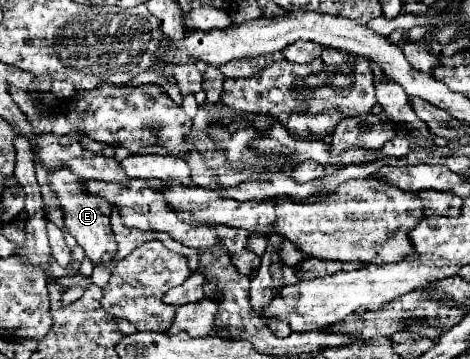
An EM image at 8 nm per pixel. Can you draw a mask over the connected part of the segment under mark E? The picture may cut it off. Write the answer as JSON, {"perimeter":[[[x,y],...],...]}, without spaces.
{"perimeter":[[[58,168],[58,170],[50,172],[50,186],[56,192],[58,204],[64,208],[64,224],[66,224],[66,228],[76,238],[78,246],[84,248],[86,258],[94,266],[100,266],[100,264],[104,264],[102,256],[106,252],[112,256],[112,260],[114,260],[114,256],[118,252],[118,244],[114,240],[114,232],[112,232],[112,226],[110,226],[112,208],[110,208],[110,204],[104,198],[90,196],[90,194],[82,192],[80,184],[82,184],[80,178],[76,178],[74,172],[68,172],[68,168]]]}

